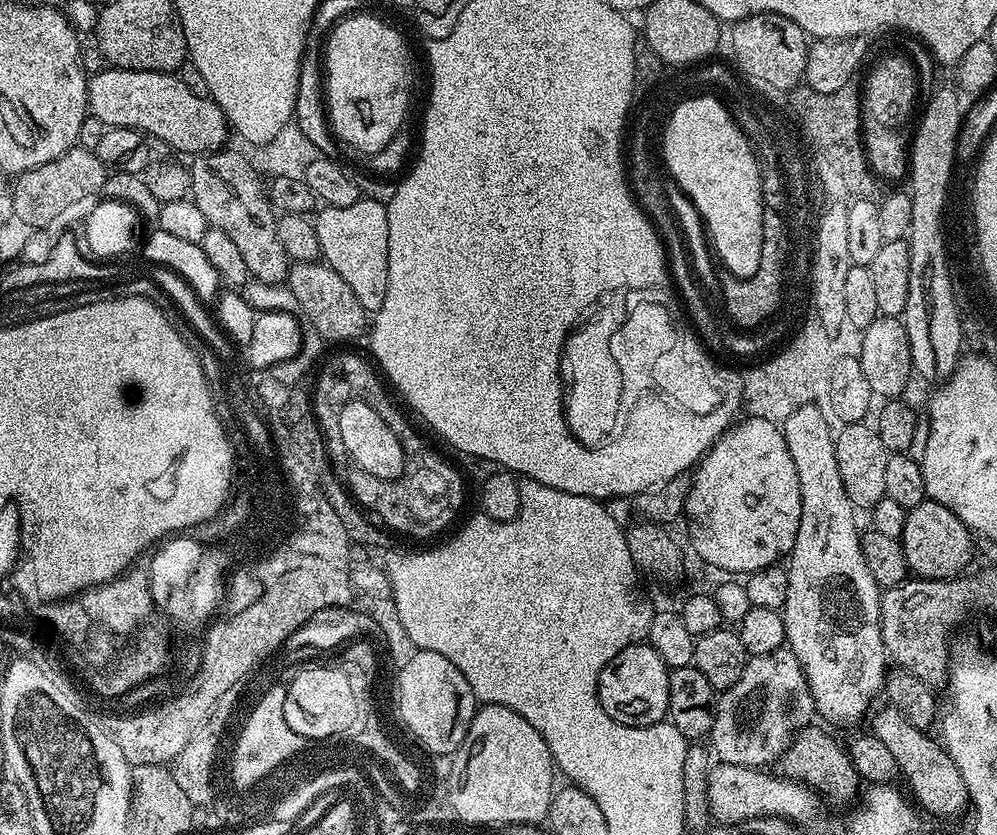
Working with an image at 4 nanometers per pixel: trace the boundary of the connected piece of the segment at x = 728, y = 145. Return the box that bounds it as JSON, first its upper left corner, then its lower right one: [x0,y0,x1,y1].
[665,100,763,279]

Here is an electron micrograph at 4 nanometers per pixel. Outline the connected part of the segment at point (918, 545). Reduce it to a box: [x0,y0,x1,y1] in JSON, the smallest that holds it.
[899,498,974,580]

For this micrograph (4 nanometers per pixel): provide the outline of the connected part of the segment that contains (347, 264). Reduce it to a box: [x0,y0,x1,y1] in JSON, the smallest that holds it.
[314,198,390,314]

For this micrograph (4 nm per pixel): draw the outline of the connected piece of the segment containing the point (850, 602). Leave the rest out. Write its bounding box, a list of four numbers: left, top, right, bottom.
[782,403,890,724]

